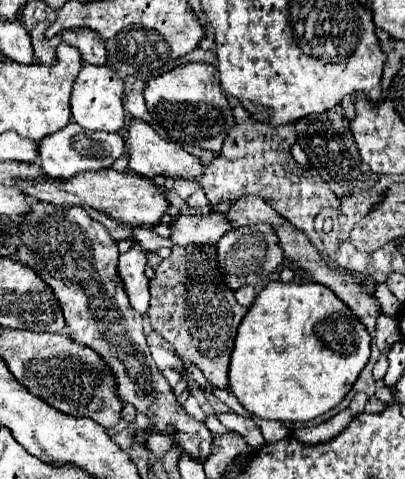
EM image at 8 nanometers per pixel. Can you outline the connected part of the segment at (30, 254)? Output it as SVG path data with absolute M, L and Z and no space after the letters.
M34 202L32 212L20 220L20 226L24 234L22 246L18 248L18 260L34 268L58 296L70 336L76 342L94 348L112 368L120 398L150 418L144 436L174 436L172 442L180 452L204 462L212 452L214 436L204 422L198 422L184 412L174 390L156 368L142 332L142 318L130 306L124 282L118 276L118 248L106 228L100 222L94 222L84 208L66 208L46 202Z

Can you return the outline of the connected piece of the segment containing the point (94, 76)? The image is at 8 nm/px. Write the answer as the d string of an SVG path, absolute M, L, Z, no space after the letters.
M84 64L74 86L72 86L72 118L76 124L88 130L104 130L104 132L118 132L124 124L124 82L116 76L116 72L108 66L92 66Z

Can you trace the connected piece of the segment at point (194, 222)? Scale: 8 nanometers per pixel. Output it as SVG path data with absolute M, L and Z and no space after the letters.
M224 214L180 216L172 224L172 242L176 246L188 246L188 244L216 246L218 240L230 230L234 230L234 226Z

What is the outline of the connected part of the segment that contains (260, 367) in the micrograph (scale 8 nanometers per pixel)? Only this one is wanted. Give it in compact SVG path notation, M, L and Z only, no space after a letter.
M292 280L290 284L284 282L270 282L254 300L254 304L248 308L240 328L238 328L238 336L236 336L236 346L232 350L232 362L230 362L230 390L232 394L240 400L240 404L244 408L248 408L252 414L266 418L266 420L280 420L280 422L310 422L320 414L330 412L332 408L336 408L344 396L352 390L354 382L358 380L362 368L366 366L368 358L370 358L370 340L372 336L366 332L364 324L360 322L358 316L354 316L354 312L324 284L316 284L316 282L308 282L308 280Z

